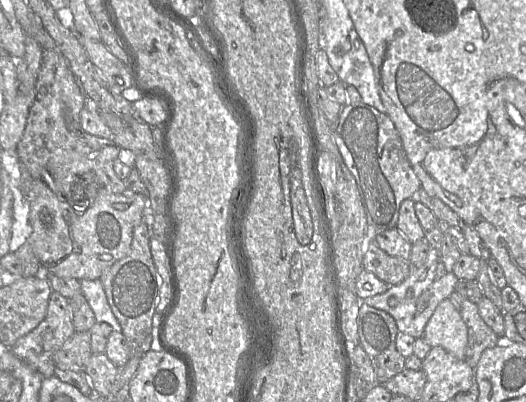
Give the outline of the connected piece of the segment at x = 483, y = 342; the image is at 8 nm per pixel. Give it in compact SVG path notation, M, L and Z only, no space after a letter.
M456 291L452 292L448 298L467 326L468 342L465 361L475 369L482 352L487 348L495 347L499 343L499 336L481 318L476 303L462 297Z

